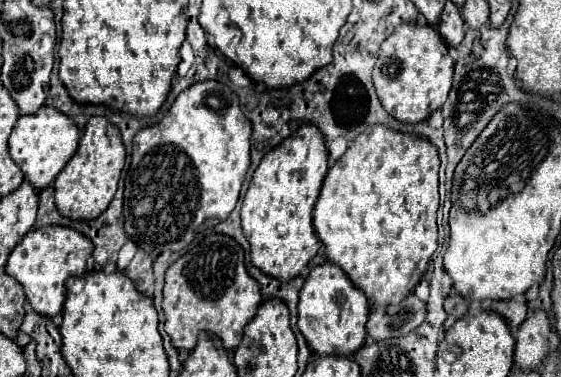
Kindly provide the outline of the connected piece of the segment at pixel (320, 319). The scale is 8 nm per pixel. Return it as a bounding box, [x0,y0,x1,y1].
[297,263,371,355]

